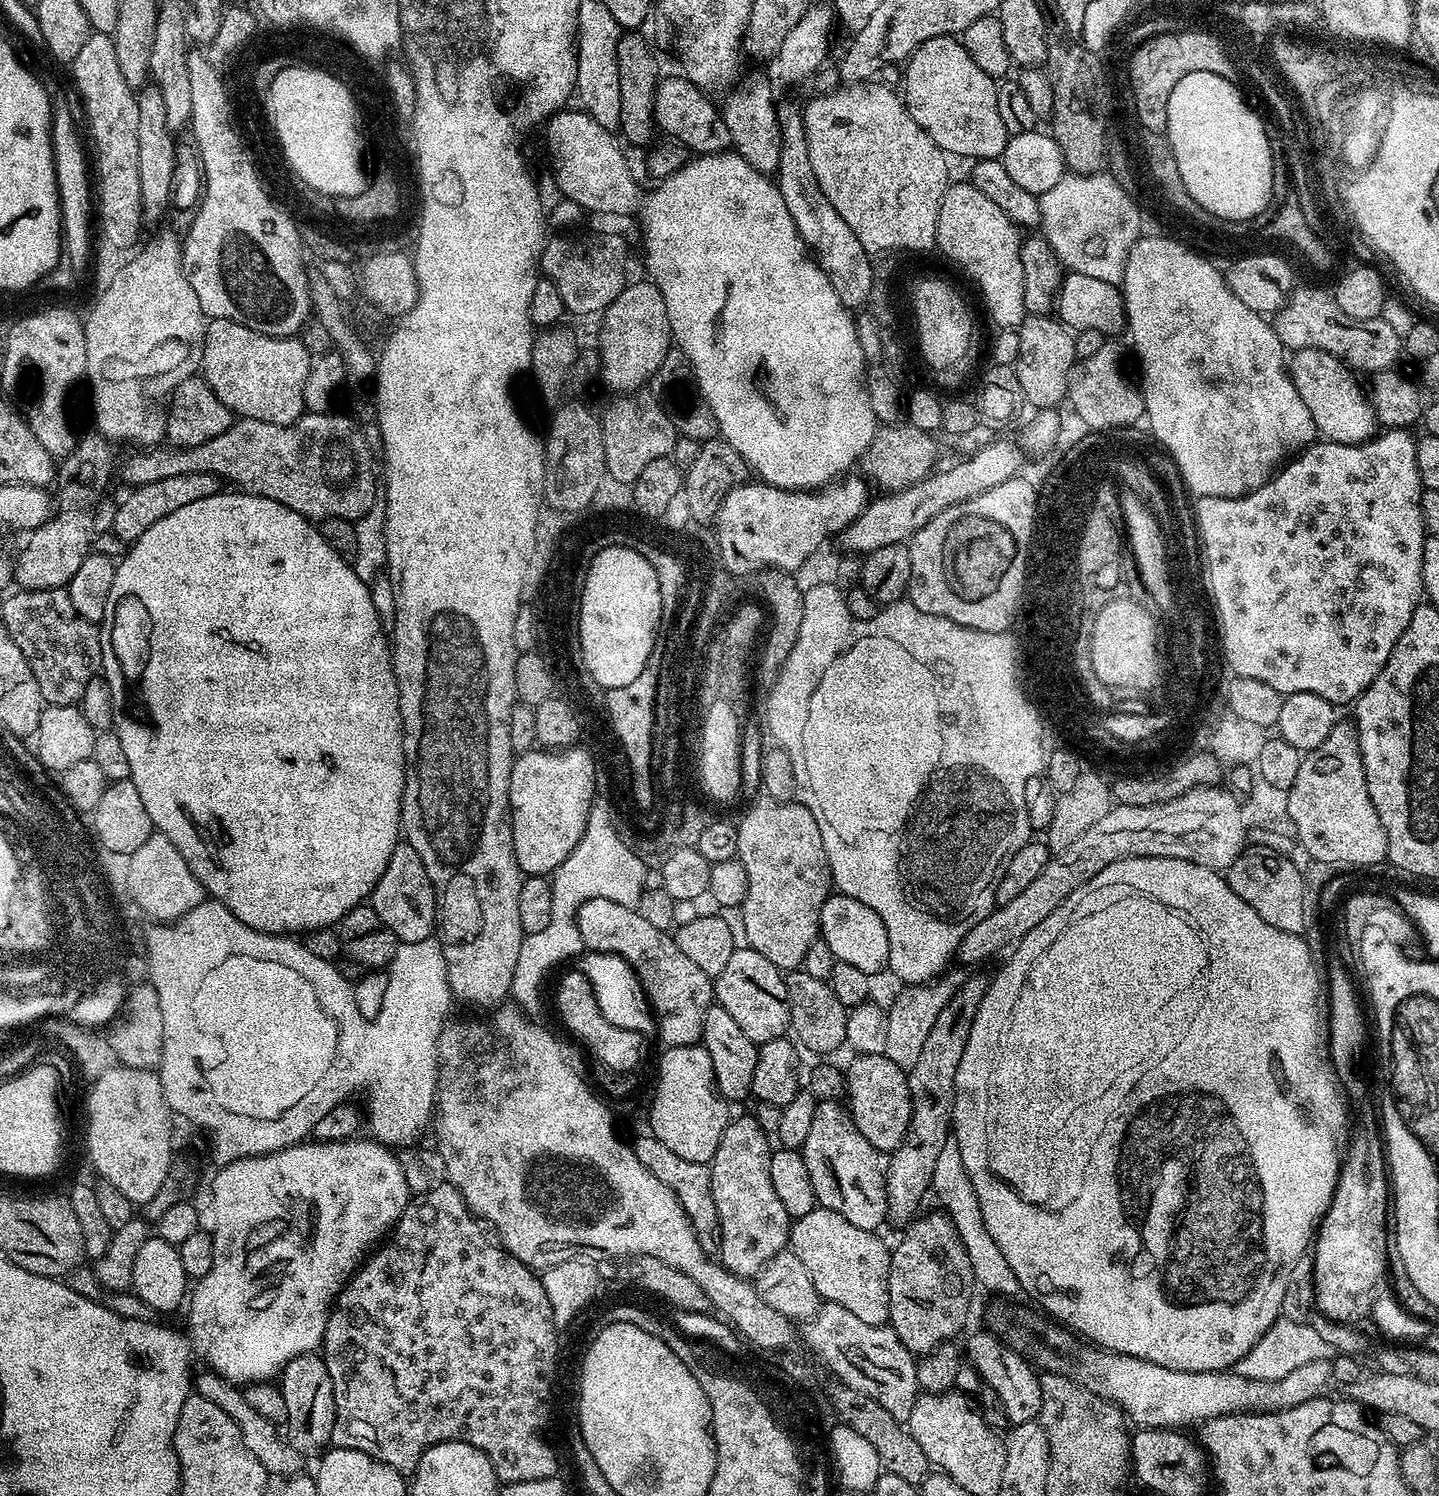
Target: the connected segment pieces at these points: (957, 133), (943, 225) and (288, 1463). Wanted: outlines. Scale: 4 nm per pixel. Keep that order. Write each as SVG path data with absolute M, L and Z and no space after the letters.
M955 35L922 42L903 65L902 99L910 118L945 154L969 156L969 161L998 160L1004 155L1009 134L998 115L997 81L982 74Z
M970 182L949 183L938 210L936 248L944 251L980 287L988 316L997 329L1019 329L1026 315L1021 243L1021 229L982 190Z
M204 1370L200 1377L194 1380L195 1395L206 1398L209 1402L214 1402L225 1412L230 1414L230 1419L234 1426L238 1426L238 1434L242 1434L242 1442L246 1442L246 1447L250 1449L250 1454L262 1462L262 1466L274 1476L294 1476L305 1471L304 1464L306 1458L294 1446L288 1443L283 1435L276 1433L277 1425L268 1421L258 1414L258 1411L246 1402L243 1391L237 1385L227 1381L222 1376L216 1375L211 1370Z

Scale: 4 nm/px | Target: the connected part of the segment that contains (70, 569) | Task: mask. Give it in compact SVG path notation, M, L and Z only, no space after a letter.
M95 430L89 432L89 436L81 435L72 453L59 461L54 484L55 487L60 487L60 493L55 493L54 511L45 524L27 533L25 540L28 541L25 542L20 557L14 560L14 584L17 589L25 592L37 592L43 588L67 589L83 560L93 551L92 523L96 520L96 507L99 506L100 499L108 488L108 479L112 476L113 445L99 432Z

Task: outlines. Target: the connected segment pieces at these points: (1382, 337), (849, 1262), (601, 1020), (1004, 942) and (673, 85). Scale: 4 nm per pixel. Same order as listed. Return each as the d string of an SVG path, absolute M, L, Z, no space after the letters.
M1300 288L1293 291L1284 307L1274 316L1274 327L1280 343L1285 349L1317 348L1339 358L1343 364L1357 373L1371 374L1382 372L1393 367L1392 364L1402 352L1402 337L1394 334L1386 326L1383 318L1375 320L1355 320L1346 318L1338 310L1335 295L1323 292L1320 288Z
M819 1206L810 1210L810 1214L795 1220L790 1228L790 1251L796 1255L798 1262L802 1262L802 1266L806 1266L806 1274L810 1274L810 1282L814 1282L814 1290L820 1295L821 1301L846 1306L850 1314L855 1314L862 1322L870 1322L870 1326L887 1325L890 1314L888 1275L892 1257L889 1245L884 1245L878 1237L876 1232L862 1230L862 1226L846 1222L842 1214L834 1214L834 1210Z
M579 970L568 972L561 978L560 985L556 988L556 1012L560 1015L565 1030L569 1032L567 1035L573 1041L579 1042L583 1051L589 1057L593 1056L596 1064L610 1066L610 1070L626 1070L627 1072L636 1072L639 1069L640 1059L644 1056L646 1036L635 1033L634 1030L624 1030L619 1026L614 1026L599 1009L594 986Z
M1211 787L1195 788L1165 804L1125 808L1113 806L1110 814L1106 814L1106 818L1100 819L1095 826L1090 826L1090 830L1086 830L1086 834L1082 834L1082 838L1074 842L1074 846L1066 846L1066 850L1055 853L1042 870L1042 874L1038 874L1038 878L1034 878L1034 882L1030 882L1030 886L1026 886L1026 890L1022 890L1018 898L993 908L989 916L982 918L982 922L978 922L978 926L974 926L974 930L970 930L966 938L962 938L959 959L964 959L963 963L971 966L970 964L976 964L979 960L990 959L995 952L1003 953L1011 949L1032 927L1038 926L1042 918L1048 917L1050 910L1062 906L1069 896L1074 894L1076 888L1083 889L1090 882L1090 878L1094 878L1094 874L1106 870L1106 866L1113 864L1115 860L1127 860L1129 856L1169 856L1194 862L1198 866L1227 870L1246 847L1244 841L1246 812L1241 801L1239 804L1235 799L1237 797L1231 791L1223 787Z
M683 74L676 76L665 75L659 81L653 98L653 118L655 127L660 128L665 137L677 140L686 146L689 153L707 154L723 152L733 147L734 141L730 138L730 130L726 130L726 119L721 109L716 108L707 100L705 93L696 84L688 81Z

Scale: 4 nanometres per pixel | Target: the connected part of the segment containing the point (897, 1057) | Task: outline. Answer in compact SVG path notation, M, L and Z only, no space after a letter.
M959 966L960 968L956 967L947 969L933 982L905 985L902 991L897 994L891 1006L888 1006L886 1050L883 1055L890 1058L900 1068L907 1070L916 1063L922 1052L922 1045L926 1042L926 1037L930 1034L935 1019L941 1014L943 1006L946 1006L950 998L956 996L957 990L968 980L967 969L962 966Z

